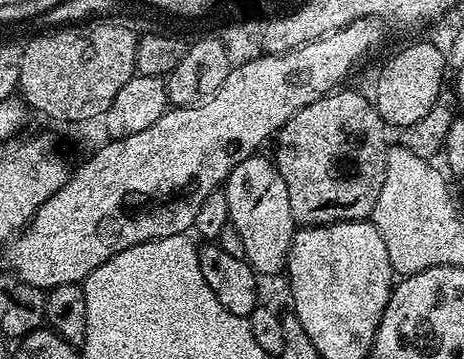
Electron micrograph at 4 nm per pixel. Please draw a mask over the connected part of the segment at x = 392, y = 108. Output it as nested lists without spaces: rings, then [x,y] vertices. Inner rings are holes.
[[[409,44],[402,52],[397,52],[385,64],[381,77],[377,80],[375,103],[377,112],[390,129],[403,130],[411,122],[419,122],[427,110],[439,103],[441,79],[447,73],[447,56],[433,44]]]

